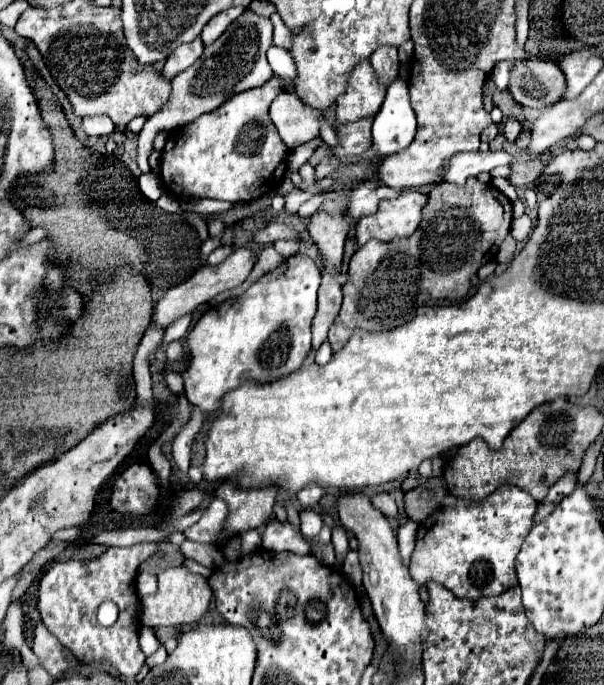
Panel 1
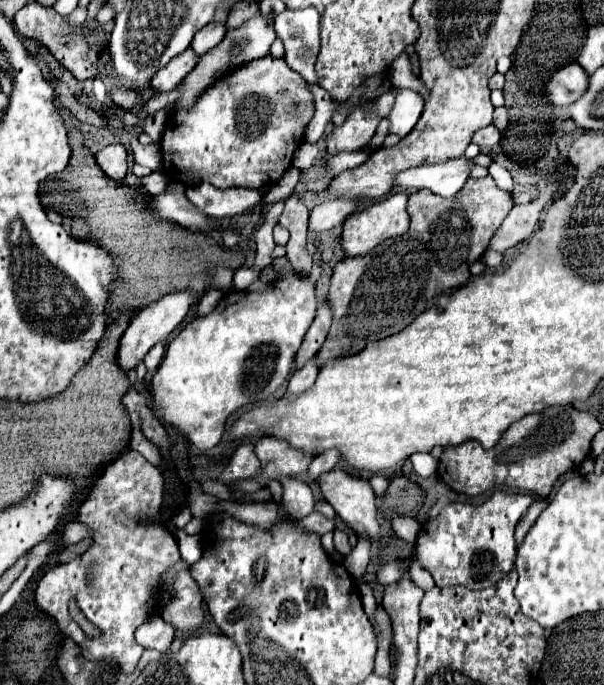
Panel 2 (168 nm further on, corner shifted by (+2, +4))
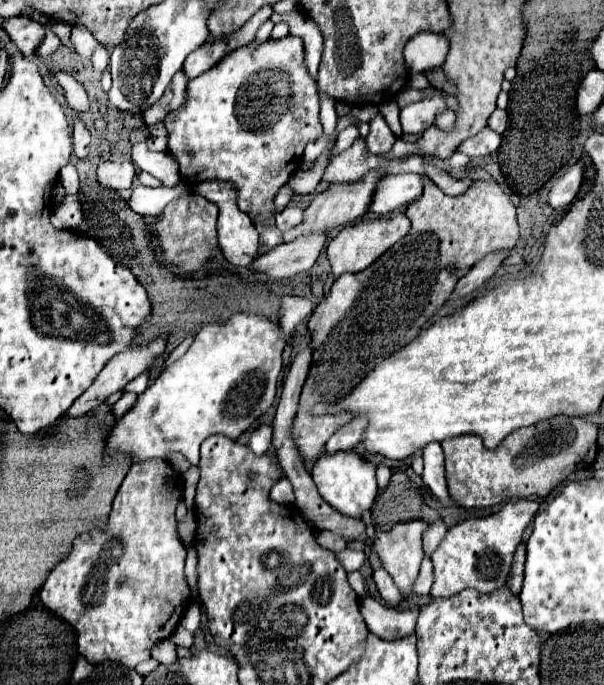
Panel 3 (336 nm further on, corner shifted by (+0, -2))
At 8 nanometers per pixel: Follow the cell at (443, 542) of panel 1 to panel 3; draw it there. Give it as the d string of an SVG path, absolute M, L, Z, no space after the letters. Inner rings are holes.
M518 499L518 501L506 503L494 515L480 517L480 519L468 519L468 521L462 521L450 527L446 533L446 539L432 555L434 583L432 583L430 595L434 599L440 599L440 597L458 595L462 589L468 589L468 587L480 593L492 593L504 587L516 547L520 545L524 529L534 519L536 511L538 511L536 501Z

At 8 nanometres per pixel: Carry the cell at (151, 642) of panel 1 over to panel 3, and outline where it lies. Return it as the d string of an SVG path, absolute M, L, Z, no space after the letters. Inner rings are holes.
M164 639L164 641L158 641L152 649L152 657L158 659L162 665L170 665L174 663L178 657L176 657L176 645L170 641L170 639Z

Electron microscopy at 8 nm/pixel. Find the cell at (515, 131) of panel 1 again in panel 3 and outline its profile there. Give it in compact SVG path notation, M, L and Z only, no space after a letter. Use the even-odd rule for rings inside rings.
M496 109L492 115L490 115L490 121L488 121L488 127L494 129L496 133L504 133L509 127L509 115L507 110Z

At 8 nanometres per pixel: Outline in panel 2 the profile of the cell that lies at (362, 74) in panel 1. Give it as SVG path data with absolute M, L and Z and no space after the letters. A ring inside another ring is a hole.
M390 90L384 95L380 95L378 99L374 99L372 105L356 105L356 109L346 117L346 121L342 125L334 127L326 135L328 157L332 157L340 151L362 149L374 135L378 123L390 113L397 93L397 90Z

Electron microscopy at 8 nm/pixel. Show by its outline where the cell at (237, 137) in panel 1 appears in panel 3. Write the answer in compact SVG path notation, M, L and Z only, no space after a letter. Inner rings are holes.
M292 35L282 39L270 37L268 43L260 43L260 47L252 47L250 43L230 51L216 67L188 83L186 105L164 119L168 151L178 161L184 183L202 183L210 179L232 181L238 189L238 207L256 223L264 223L276 213L274 197L300 167L306 143L316 141L322 135L318 111L320 97L316 81L308 75L308 67L304 67L304 43ZM296 105L306 109L306 117L294 117L292 111Z

